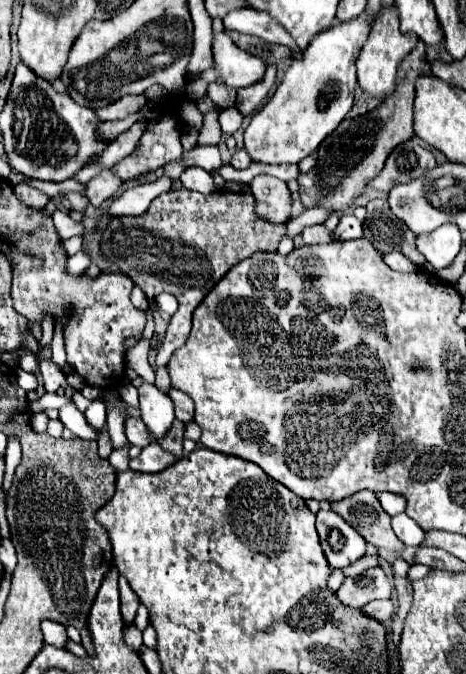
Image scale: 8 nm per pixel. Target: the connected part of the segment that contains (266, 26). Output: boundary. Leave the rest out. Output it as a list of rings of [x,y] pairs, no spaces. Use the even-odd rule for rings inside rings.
[[[236,9],[224,17],[224,27],[246,35],[256,35],[268,43],[286,45],[294,53],[292,57],[300,57],[302,53],[290,33],[274,17],[268,17],[268,13],[260,13],[256,9]]]

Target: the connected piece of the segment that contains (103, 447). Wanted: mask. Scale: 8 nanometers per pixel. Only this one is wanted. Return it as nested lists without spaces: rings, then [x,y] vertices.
[[[100,429],[100,437],[98,437],[98,455],[100,457],[108,457],[112,453],[112,443],[110,443],[110,435],[108,429]]]

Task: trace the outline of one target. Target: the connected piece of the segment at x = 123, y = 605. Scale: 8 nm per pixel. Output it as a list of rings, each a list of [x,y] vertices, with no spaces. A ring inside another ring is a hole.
[[[120,577],[120,613],[122,613],[122,621],[126,625],[130,625],[134,621],[138,605],[140,605],[140,601],[138,601],[136,593],[130,589],[126,579]]]

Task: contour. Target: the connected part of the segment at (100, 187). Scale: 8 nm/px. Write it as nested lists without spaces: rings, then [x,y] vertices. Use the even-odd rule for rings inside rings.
[[[104,169],[98,177],[94,177],[88,185],[86,185],[86,197],[90,199],[90,203],[94,207],[100,207],[104,201],[112,199],[112,195],[116,191],[122,189],[122,181],[110,171],[110,169]]]

